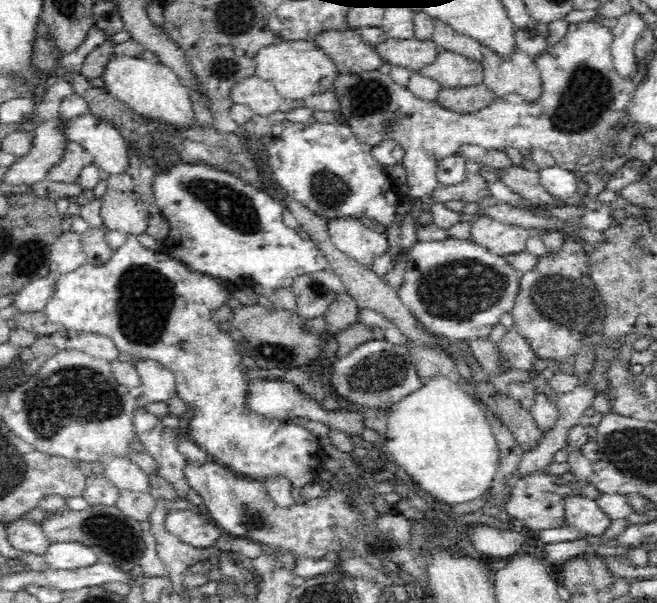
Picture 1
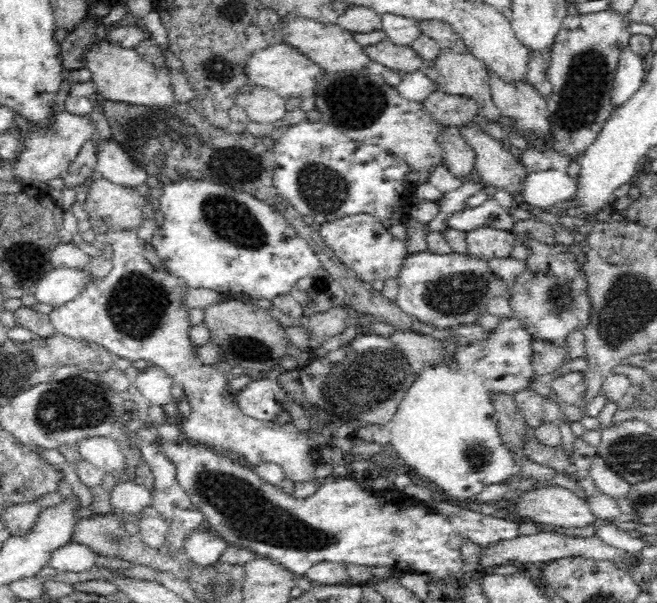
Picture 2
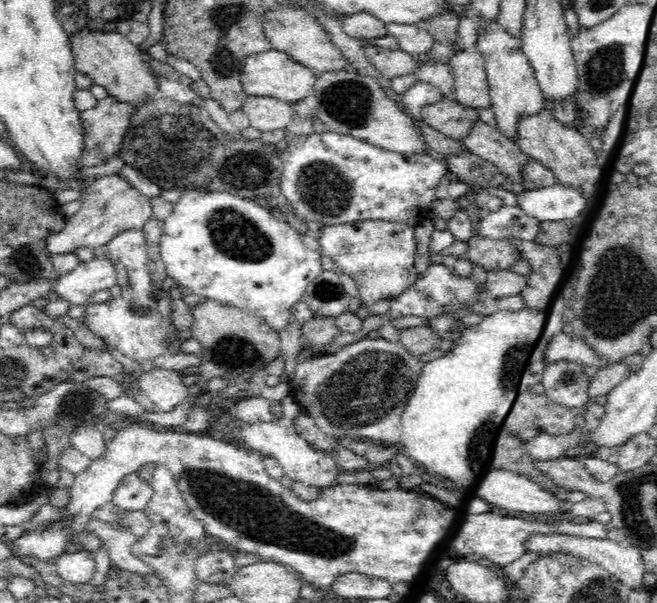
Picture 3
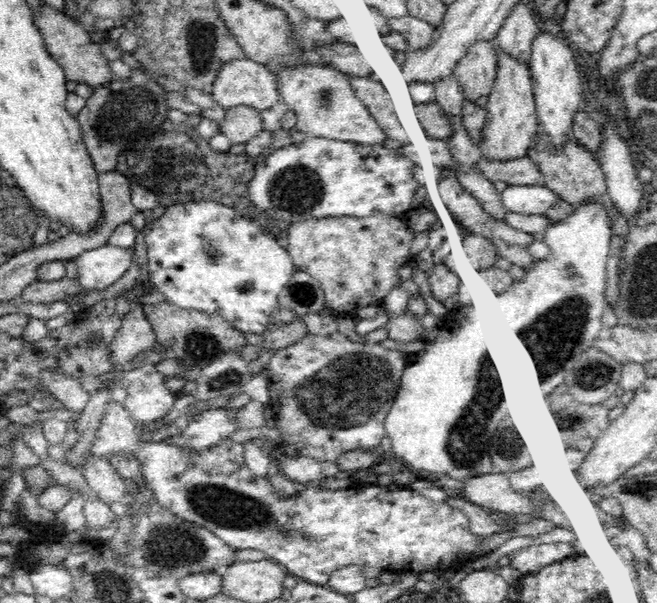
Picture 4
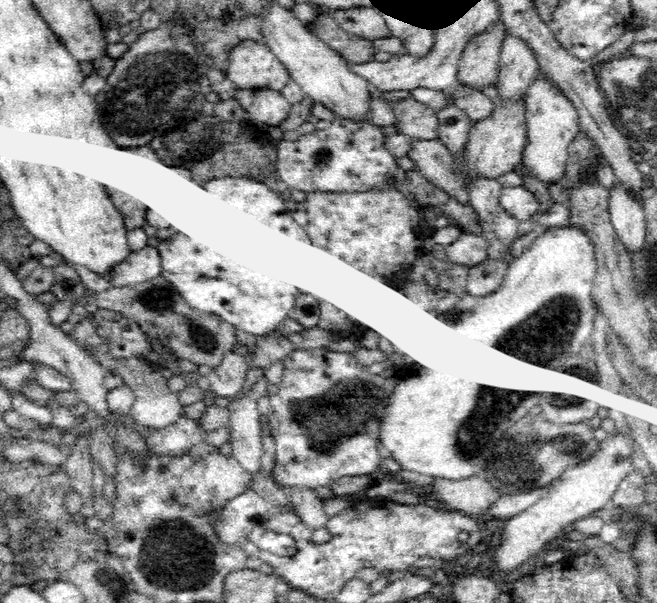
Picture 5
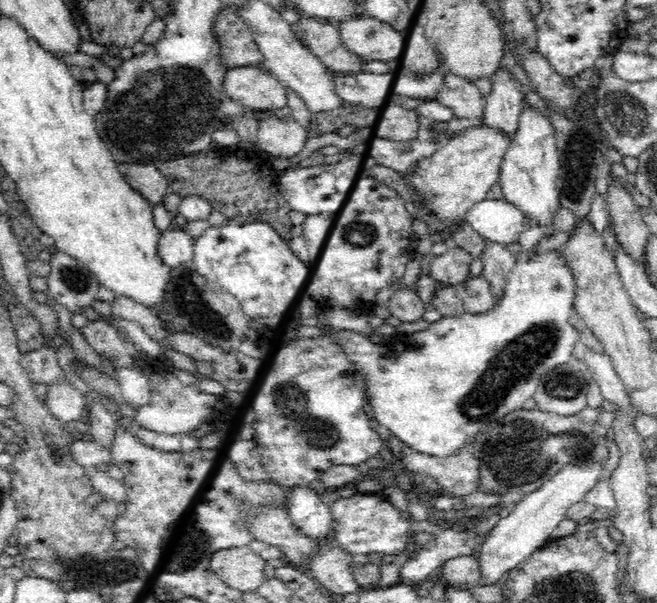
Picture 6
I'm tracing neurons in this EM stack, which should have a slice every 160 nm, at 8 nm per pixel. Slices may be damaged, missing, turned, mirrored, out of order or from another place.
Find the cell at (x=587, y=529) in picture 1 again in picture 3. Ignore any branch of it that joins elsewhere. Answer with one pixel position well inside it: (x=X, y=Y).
(x=504, y=489)

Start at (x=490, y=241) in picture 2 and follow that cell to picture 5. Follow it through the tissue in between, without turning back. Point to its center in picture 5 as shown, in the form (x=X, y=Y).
(x=471, y=250)

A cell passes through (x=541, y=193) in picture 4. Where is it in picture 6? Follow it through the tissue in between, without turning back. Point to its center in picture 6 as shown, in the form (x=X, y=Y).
(x=497, y=221)

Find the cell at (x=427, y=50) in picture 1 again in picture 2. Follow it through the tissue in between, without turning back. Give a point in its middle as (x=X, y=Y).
(x=388, y=54)

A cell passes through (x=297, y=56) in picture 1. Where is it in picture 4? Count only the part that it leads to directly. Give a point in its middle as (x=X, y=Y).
(x=242, y=82)

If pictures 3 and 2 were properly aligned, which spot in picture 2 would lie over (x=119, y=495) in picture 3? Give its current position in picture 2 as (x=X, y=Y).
(x=113, y=492)

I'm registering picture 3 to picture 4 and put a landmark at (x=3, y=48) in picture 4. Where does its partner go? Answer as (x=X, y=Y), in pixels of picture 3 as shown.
(x=19, y=43)

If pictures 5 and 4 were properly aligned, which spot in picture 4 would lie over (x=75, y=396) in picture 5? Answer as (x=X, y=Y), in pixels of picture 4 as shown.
(x=61, y=399)

